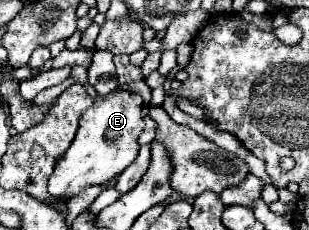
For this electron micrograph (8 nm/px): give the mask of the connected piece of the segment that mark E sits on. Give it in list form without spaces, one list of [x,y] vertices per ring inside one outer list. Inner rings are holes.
[[[114,90],[114,94],[98,96],[98,100],[80,118],[80,128],[72,140],[66,154],[56,162],[56,168],[48,182],[48,192],[58,200],[66,202],[78,192],[90,186],[106,186],[124,168],[128,168],[138,154],[138,136],[144,128],[142,122],[142,98],[124,90]]]

